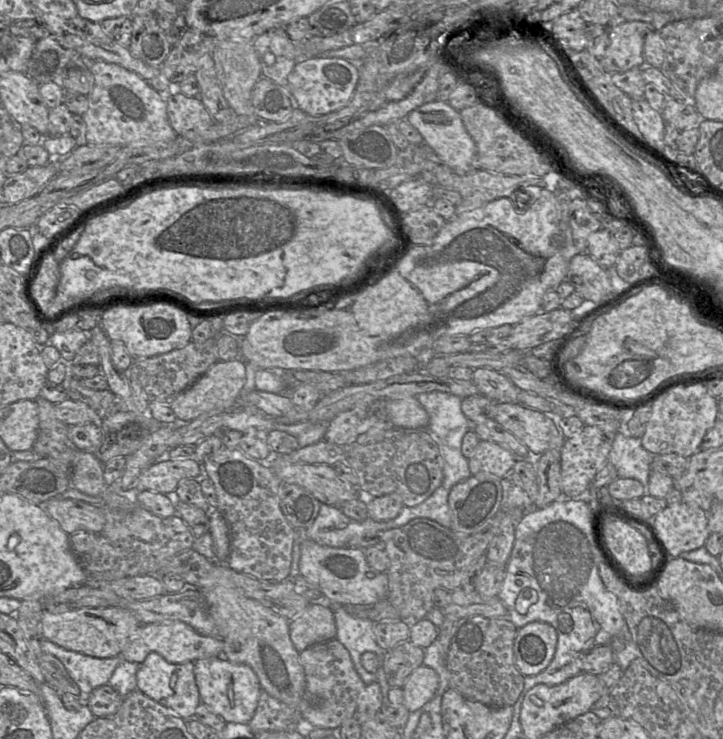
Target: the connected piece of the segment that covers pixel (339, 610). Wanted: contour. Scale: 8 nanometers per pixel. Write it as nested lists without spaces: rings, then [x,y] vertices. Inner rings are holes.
[[[344,606],[332,607],[334,607],[337,628],[335,639],[349,651],[354,667],[363,682],[366,685],[377,683],[375,675],[366,671],[362,666],[361,655],[365,652],[372,652],[384,659],[387,650],[377,644],[374,634],[374,624],[378,622],[355,616]]]

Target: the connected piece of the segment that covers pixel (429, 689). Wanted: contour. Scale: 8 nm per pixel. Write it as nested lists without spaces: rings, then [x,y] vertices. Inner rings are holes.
[[[419,666],[409,675],[402,686],[402,705],[409,712],[420,709],[435,696],[438,684],[438,675],[432,668]]]

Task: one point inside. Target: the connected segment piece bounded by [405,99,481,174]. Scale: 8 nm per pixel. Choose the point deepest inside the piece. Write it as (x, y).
(441, 126)

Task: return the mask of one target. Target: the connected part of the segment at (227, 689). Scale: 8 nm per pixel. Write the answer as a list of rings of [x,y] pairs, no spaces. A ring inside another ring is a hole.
[[[210,657],[194,662],[194,675],[201,702],[213,713],[226,723],[249,723],[255,714],[262,690],[257,675],[249,666]]]

